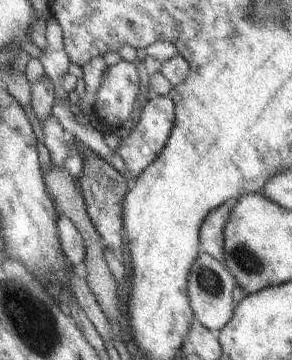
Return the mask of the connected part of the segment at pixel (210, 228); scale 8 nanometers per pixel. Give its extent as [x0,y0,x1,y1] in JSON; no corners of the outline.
[199,199,236,262]

